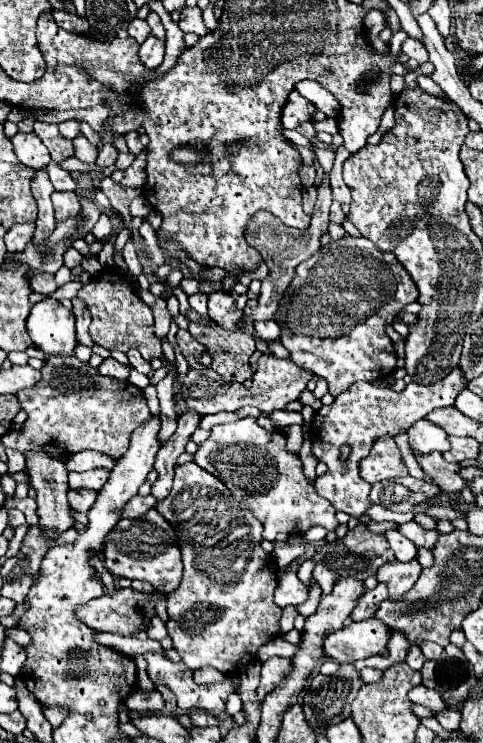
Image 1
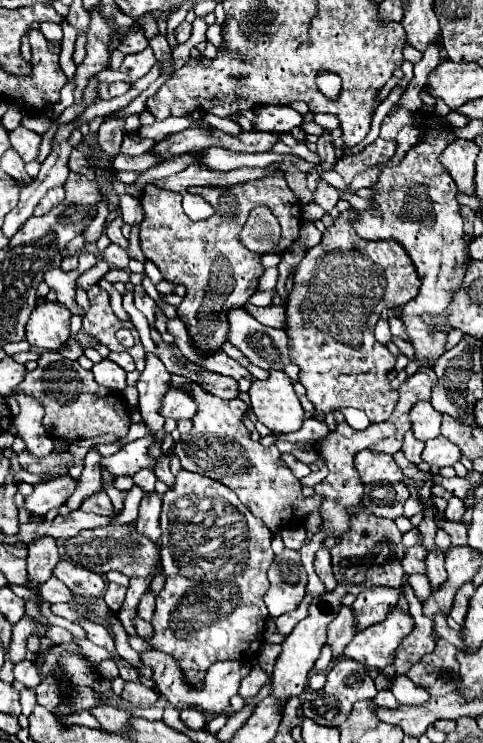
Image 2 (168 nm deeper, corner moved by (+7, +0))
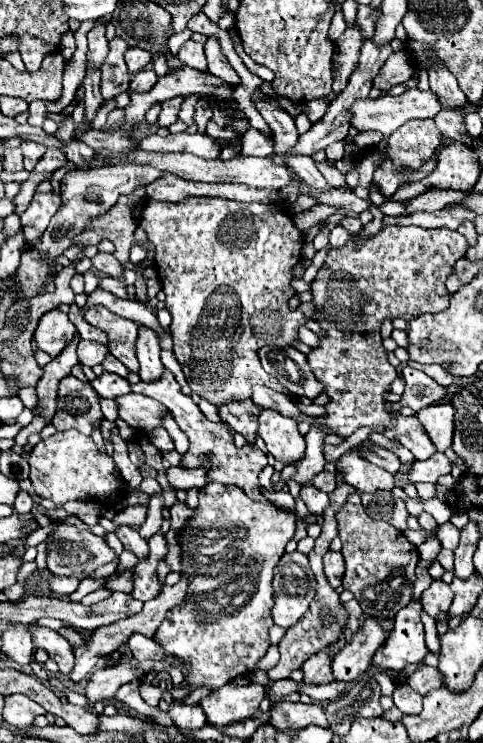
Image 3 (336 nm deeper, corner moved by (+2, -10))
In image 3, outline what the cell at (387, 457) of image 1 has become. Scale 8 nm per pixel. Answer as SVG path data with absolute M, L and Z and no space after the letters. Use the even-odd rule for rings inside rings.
M345 452L337 462L337 470L343 472L347 484L357 488L359 492L377 492L377 490L393 490L395 478L387 470L367 462L365 458Z

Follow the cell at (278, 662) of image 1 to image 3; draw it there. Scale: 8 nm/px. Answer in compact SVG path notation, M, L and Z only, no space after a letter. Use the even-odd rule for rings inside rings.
M229 682L223 688L215 690L213 694L205 696L199 704L205 710L209 724L227 726L253 718L263 698L265 686L261 684L237 686L235 682Z

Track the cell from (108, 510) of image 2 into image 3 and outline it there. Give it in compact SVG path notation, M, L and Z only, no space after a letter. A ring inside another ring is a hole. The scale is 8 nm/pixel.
M121 524L121 526L115 526L115 534L117 534L117 538L123 542L123 546L127 550L131 550L131 552L137 554L137 558L147 558L147 552L149 552L147 540L141 538L135 528Z

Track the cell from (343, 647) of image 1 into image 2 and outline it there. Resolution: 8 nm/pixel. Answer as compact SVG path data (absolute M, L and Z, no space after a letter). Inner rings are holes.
M396 606L384 622L356 634L344 648L344 656L368 668L384 668L394 662L396 648L412 630L414 618Z

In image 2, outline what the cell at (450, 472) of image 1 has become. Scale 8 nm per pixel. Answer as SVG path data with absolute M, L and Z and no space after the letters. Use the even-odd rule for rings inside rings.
M408 432L408 434L406 434L406 438L404 438L404 446L402 446L404 456L406 456L410 462L418 464L418 462L422 462L422 458L420 458L422 450L424 450L424 444L422 444L420 440L416 440L412 432Z

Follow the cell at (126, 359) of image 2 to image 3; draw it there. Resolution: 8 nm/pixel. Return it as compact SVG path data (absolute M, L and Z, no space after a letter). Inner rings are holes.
M107 354L107 358L103 360L103 364L101 364L105 370L109 370L109 372L113 372L113 374L119 374L119 376L123 376L123 378L127 378L129 376L129 370L119 362L119 360L115 360L115 356L111 356L111 354Z

